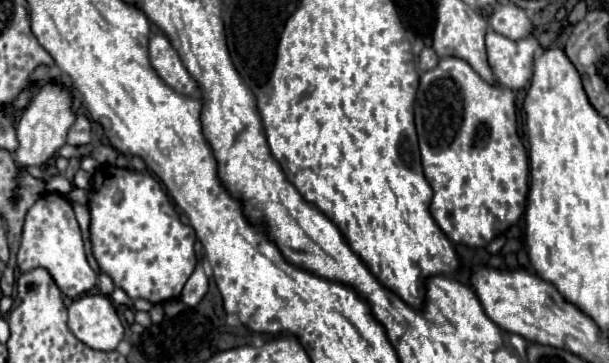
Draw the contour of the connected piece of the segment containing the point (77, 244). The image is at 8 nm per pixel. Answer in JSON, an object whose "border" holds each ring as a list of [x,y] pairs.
{"border":[[[44,194],[42,198],[36,200],[30,212],[26,212],[16,264],[20,272],[46,268],[54,282],[58,284],[60,292],[66,294],[68,298],[78,298],[80,294],[86,294],[96,286],[96,274],[88,264],[82,232],[66,196]]]}

